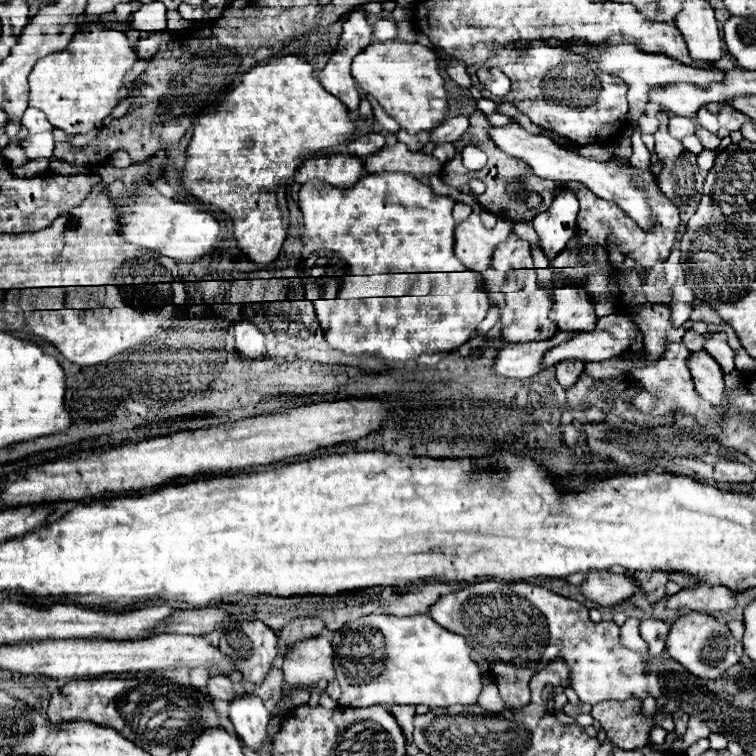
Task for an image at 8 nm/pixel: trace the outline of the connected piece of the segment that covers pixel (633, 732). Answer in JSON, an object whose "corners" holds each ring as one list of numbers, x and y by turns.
{"corners":[[628,698,628,702,600,702,592,708,592,718,600,722,600,726,606,730,608,740,616,742,616,746,632,750,648,744,648,734,654,728,654,718,648,718,642,714,642,702,636,702,636,698]]}

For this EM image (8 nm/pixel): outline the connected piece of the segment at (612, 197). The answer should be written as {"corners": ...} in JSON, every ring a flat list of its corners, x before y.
{"corners":[[512,120,510,124,506,126,490,126,488,128,488,136,494,140,494,144,514,156,514,158,520,158,524,160,526,164,530,164,530,168,534,170,536,176,540,178,550,178,558,184,564,184,564,182,570,182,570,180,578,180,582,182,586,188,590,188,598,198,602,200,610,200,610,202,616,202,630,218,634,218,638,222,640,228,644,230,650,230,652,228,652,212,650,212,650,206,646,202,646,194,644,194,644,186,646,184,652,184,654,182,654,174,650,170,638,170,634,166,628,166,628,164,620,164,620,162,596,162,596,160,590,160,590,158,584,158,584,156,578,156,576,152,552,142,550,138,538,134,530,134,526,132,516,120]]}

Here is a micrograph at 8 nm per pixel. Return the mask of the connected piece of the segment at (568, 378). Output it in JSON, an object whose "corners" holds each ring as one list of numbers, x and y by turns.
{"corners":[[562,360,560,364,556,364,556,380,560,382,562,388,570,388,578,382,582,370,584,370,584,362,580,362,580,360]]}

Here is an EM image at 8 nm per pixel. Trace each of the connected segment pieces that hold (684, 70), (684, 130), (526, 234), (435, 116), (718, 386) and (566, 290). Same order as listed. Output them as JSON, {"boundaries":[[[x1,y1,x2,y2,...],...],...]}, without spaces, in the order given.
{"boundaries":[[[572,38,566,42,560,42,562,48,568,48,576,54,584,54,586,58,592,58,594,62,598,62,600,70,604,70,606,74,618,76,626,82,628,86,628,104,630,104,630,120,638,120,644,114,644,108,648,104,648,92,652,86,658,84,666,84,666,82,692,82,696,86,708,86,710,82,720,82,724,80,724,72,720,72,718,68,698,68,698,66,686,66,682,62,676,62,674,58,668,58,666,54,648,54,642,52,640,48,636,48,634,44,628,42,620,42,620,44,594,44,590,40,582,40,582,38]],[[672,116,670,118,670,122,668,122,668,132,674,136,674,138,678,138,678,140,682,140,684,136,690,136,690,134,694,134,694,122,690,120,690,118,680,118,680,116]],[[516,222,516,224,512,224,512,232,516,232,520,238,524,238,528,242,536,242,538,244,536,232,534,232,534,228,532,228,530,222]],[[372,42,352,62,352,76,360,88,378,100,378,104,392,116,408,134,434,130,448,110,444,78,440,76,436,56,422,44,408,42]],[[706,350,692,352,686,364,694,378,698,394,712,404,720,404,724,400,724,374,720,370,720,364]],[[560,286,552,292,552,320,558,330,592,332,596,324,594,302,576,286]]]}

